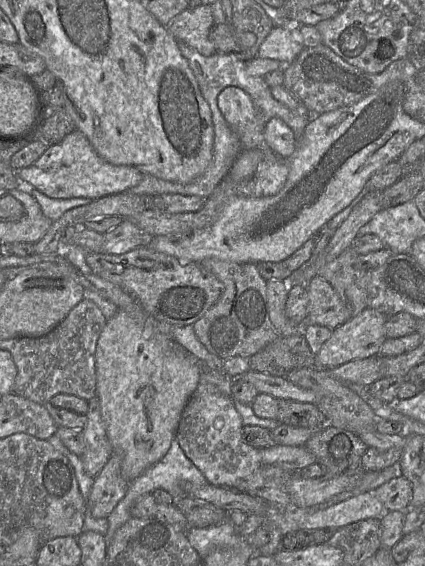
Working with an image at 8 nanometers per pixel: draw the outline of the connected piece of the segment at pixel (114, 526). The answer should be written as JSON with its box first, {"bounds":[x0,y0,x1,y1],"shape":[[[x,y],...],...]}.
{"bounds":[105,437,210,545],"shape":[[[175,437],[166,455],[157,463],[145,470],[140,476],[130,482],[128,490],[123,499],[118,503],[116,508],[107,517],[108,530],[105,535],[106,545],[117,529],[128,522],[131,516],[131,507],[135,501],[142,495],[152,494],[157,489],[169,492],[175,500],[189,496],[191,491],[200,488],[206,484],[210,484],[199,468],[185,455],[179,444],[179,440]]]}

